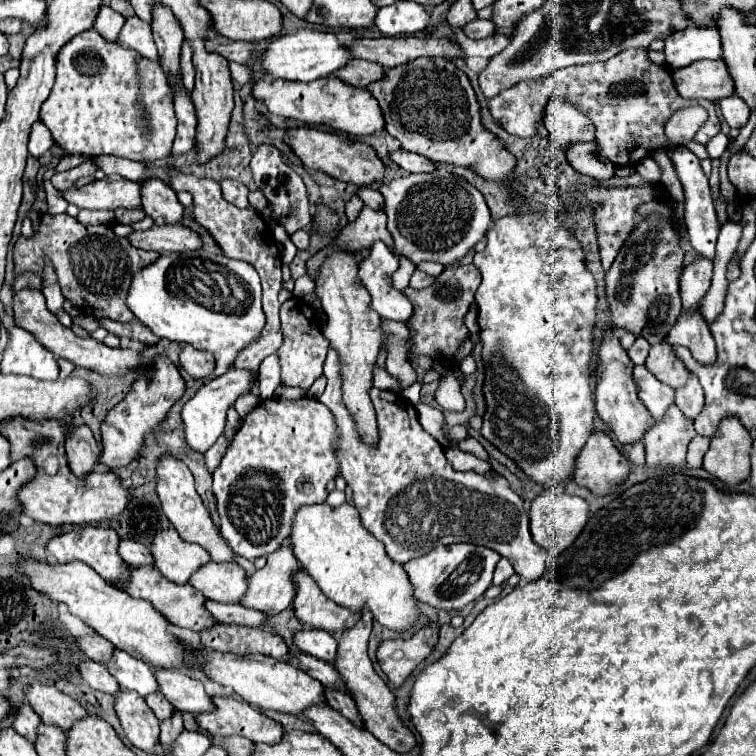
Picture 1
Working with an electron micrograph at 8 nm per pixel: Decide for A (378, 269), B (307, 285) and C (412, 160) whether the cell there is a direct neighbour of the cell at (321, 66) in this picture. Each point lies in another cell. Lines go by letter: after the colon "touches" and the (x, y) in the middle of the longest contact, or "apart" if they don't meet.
A: apart
B: apart
C: apart

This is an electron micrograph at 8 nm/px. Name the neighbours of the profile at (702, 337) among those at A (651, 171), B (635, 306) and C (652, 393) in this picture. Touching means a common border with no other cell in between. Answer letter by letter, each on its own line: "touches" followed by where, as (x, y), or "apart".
A: apart
B: touches (672, 327)
C: apart

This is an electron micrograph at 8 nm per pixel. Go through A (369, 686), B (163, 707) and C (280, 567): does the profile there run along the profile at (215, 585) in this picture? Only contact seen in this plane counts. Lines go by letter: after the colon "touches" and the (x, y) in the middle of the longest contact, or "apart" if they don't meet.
A: apart
B: apart
C: touches (245, 591)

